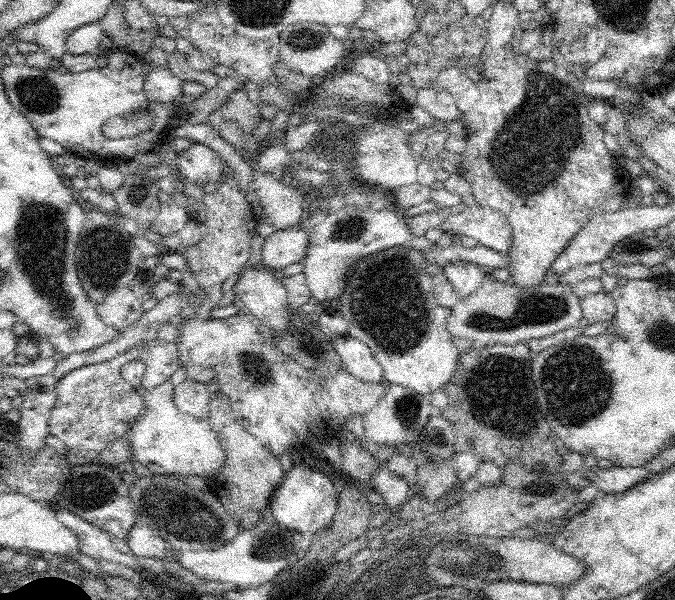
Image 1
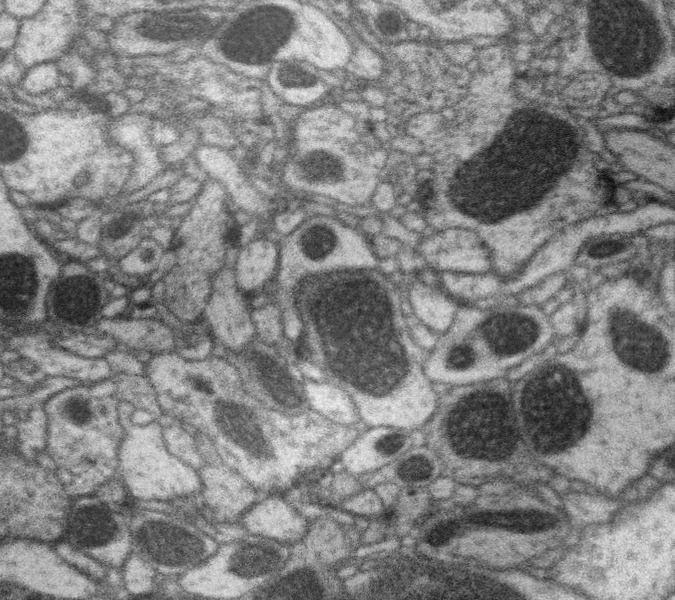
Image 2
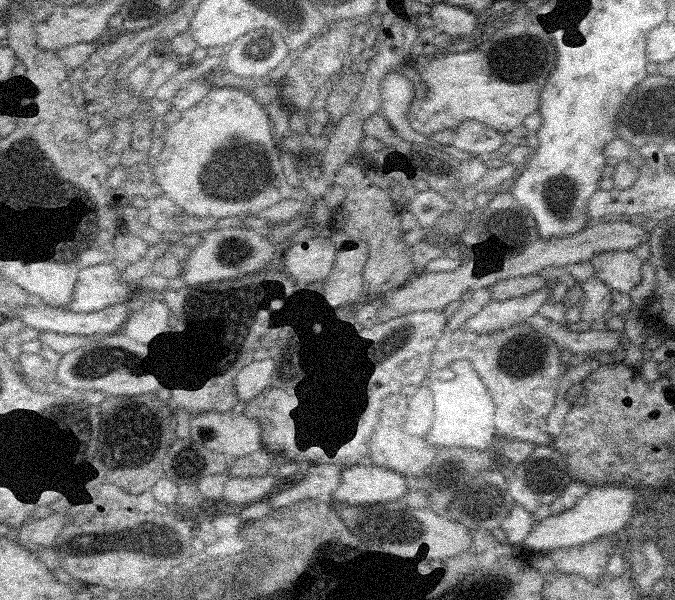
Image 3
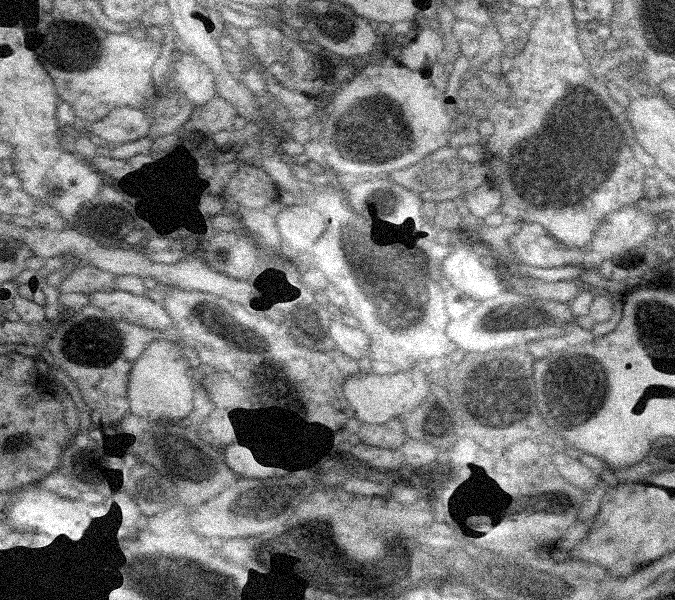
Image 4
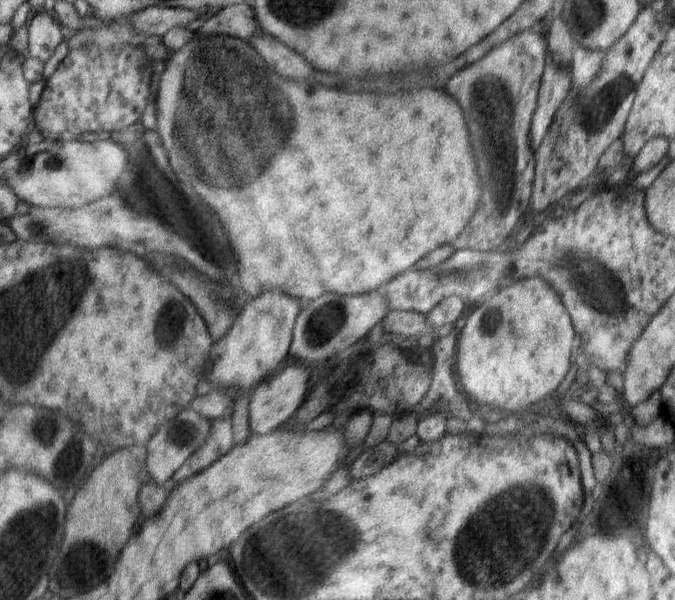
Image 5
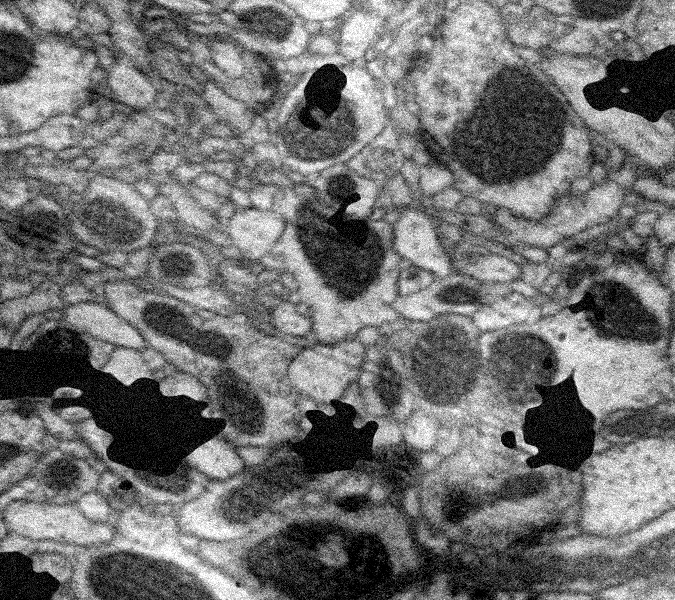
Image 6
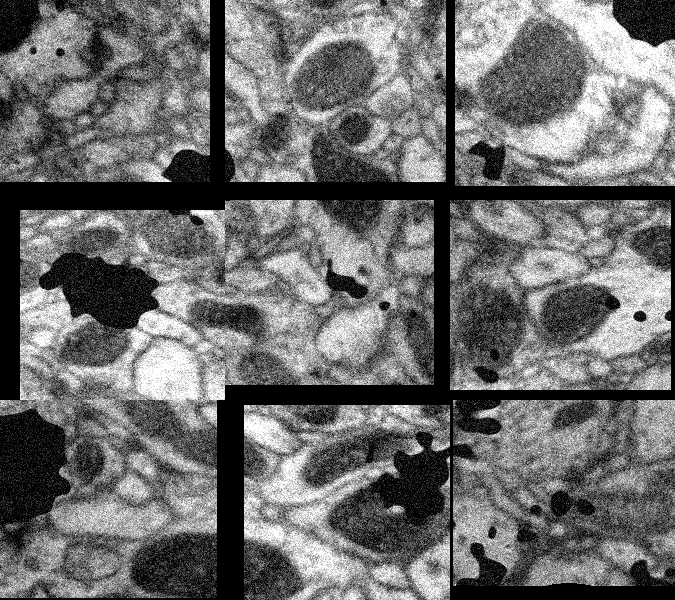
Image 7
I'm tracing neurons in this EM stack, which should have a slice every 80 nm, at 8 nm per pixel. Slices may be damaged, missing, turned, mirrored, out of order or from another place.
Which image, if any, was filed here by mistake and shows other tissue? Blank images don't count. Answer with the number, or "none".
5

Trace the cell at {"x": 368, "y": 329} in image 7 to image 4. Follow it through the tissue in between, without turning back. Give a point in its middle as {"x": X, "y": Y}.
{"x": 376, "y": 398}

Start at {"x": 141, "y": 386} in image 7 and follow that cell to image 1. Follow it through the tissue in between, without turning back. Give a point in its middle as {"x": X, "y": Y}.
{"x": 163, "y": 440}

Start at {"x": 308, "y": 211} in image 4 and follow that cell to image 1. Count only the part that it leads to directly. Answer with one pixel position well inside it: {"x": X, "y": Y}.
{"x": 284, "y": 247}

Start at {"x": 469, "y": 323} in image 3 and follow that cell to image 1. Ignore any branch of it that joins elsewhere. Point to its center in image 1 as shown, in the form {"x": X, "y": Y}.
{"x": 30, "y": 217}

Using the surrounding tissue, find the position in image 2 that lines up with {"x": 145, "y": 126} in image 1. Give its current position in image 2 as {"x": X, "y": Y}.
{"x": 119, "y": 168}

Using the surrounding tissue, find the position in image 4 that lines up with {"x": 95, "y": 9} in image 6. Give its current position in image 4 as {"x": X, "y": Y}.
{"x": 164, "y": 1}

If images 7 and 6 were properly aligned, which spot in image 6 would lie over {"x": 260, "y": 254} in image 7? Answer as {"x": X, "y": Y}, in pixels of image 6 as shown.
{"x": 231, "y": 280}

